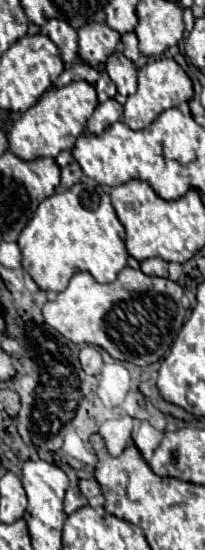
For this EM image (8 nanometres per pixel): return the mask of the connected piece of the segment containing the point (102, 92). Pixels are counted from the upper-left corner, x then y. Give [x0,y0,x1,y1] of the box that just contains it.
[96,72,116,103]

